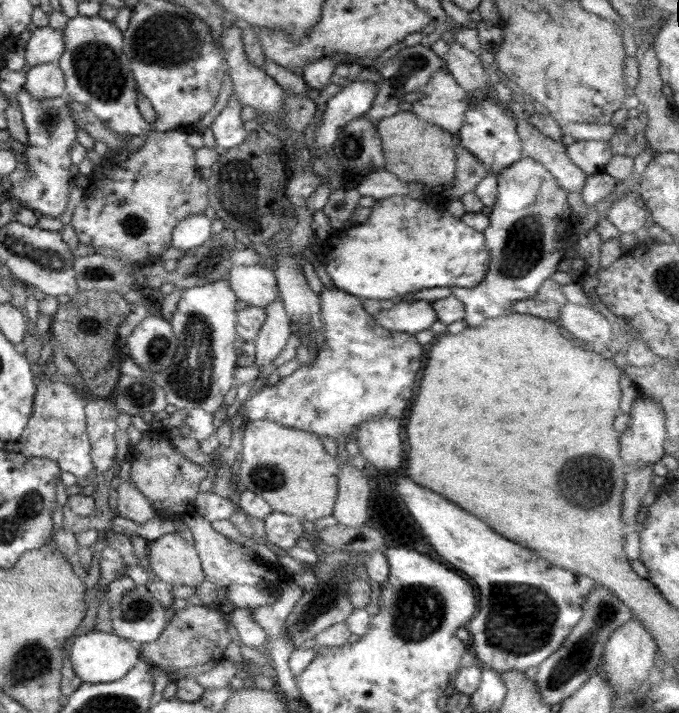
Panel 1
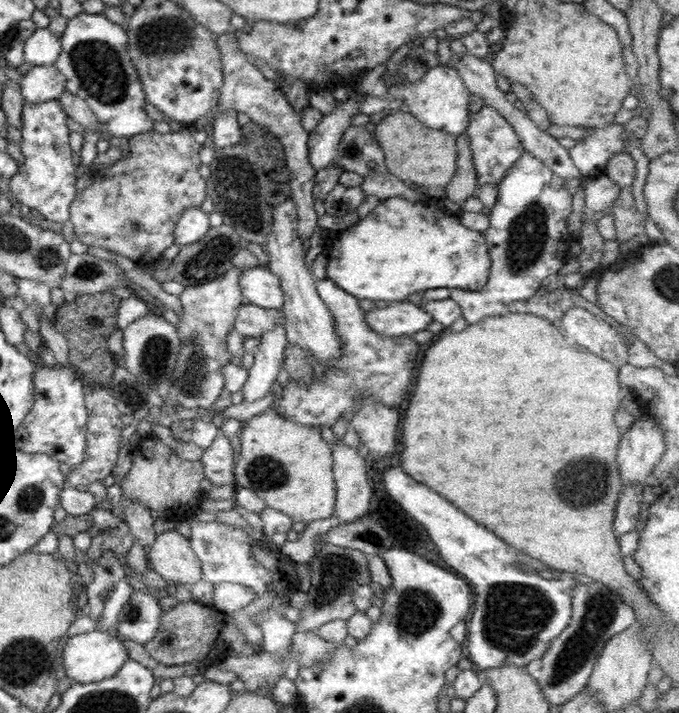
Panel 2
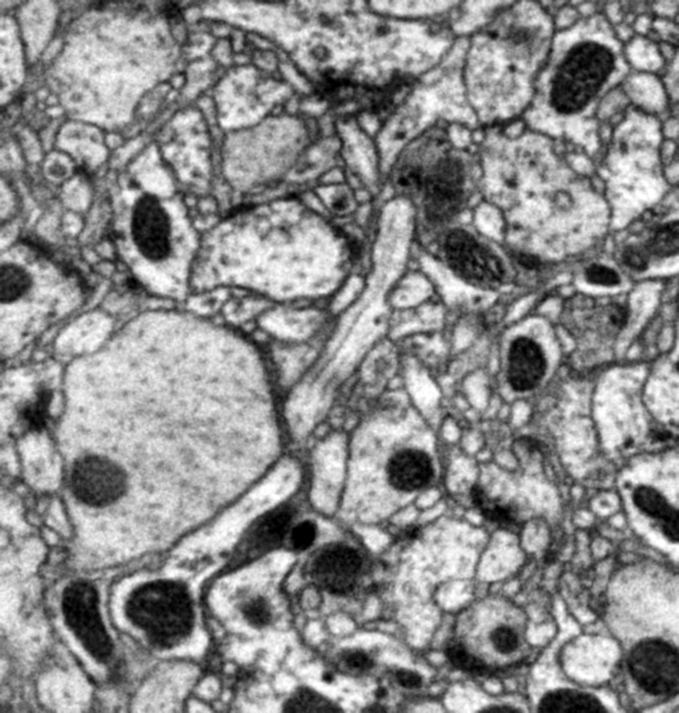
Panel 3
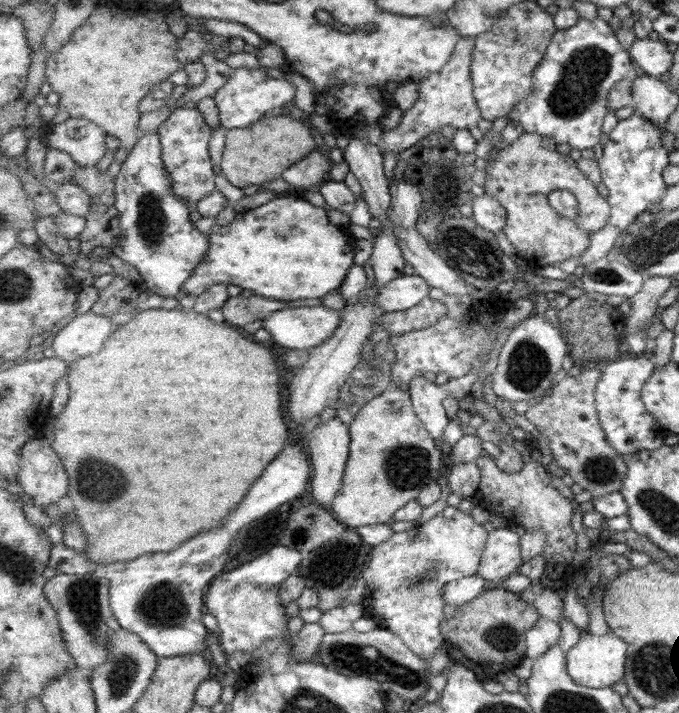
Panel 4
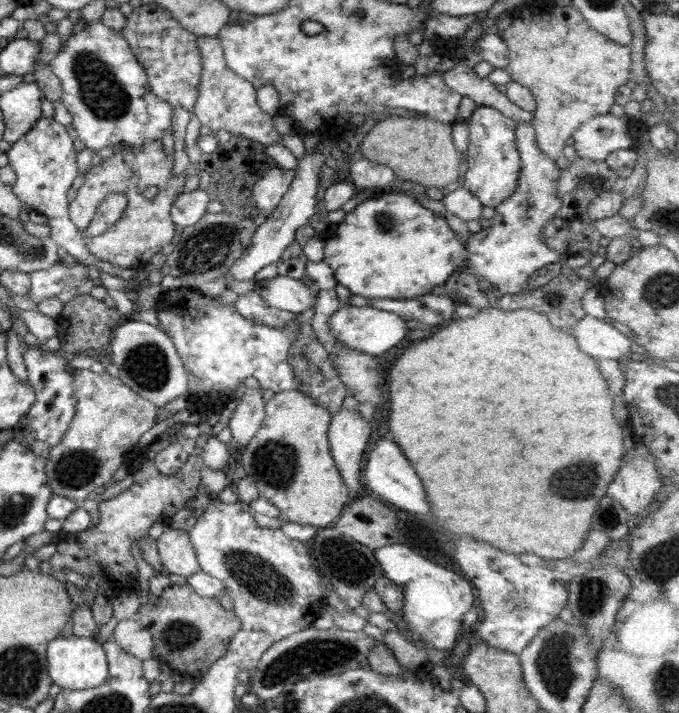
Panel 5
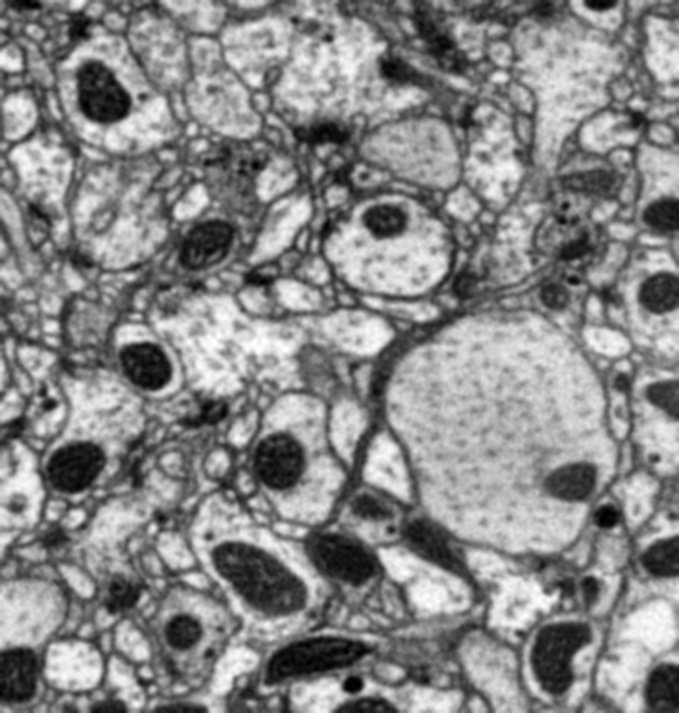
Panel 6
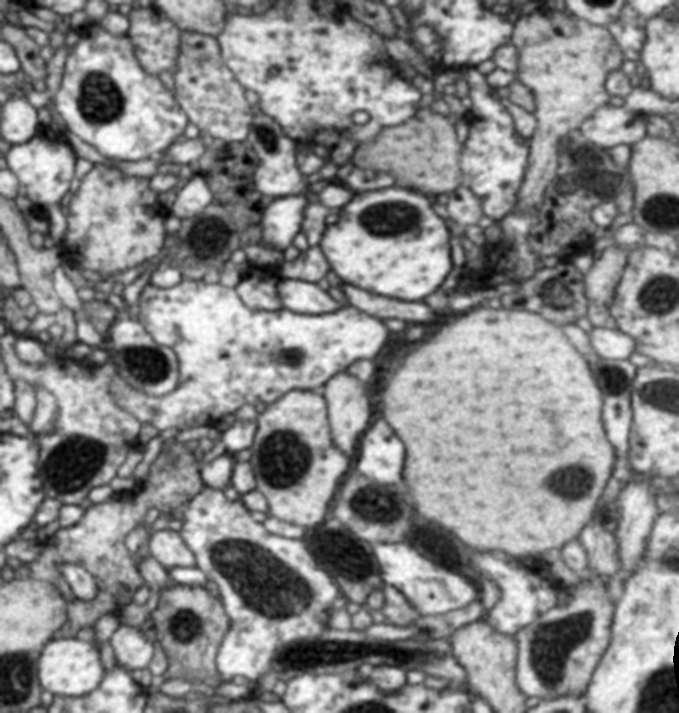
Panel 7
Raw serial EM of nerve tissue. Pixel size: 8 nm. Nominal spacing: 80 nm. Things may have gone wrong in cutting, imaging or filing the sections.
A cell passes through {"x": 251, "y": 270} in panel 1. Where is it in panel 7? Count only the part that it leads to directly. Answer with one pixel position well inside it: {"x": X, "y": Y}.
{"x": 304, "y": 298}

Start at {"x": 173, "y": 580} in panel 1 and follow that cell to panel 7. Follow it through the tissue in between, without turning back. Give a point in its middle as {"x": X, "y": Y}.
{"x": 165, "y": 546}

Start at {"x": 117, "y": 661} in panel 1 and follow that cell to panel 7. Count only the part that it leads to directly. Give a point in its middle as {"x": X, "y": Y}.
{"x": 67, "y": 668}

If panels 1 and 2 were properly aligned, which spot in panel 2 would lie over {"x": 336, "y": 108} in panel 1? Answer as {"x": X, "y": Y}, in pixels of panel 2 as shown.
{"x": 338, "y": 108}

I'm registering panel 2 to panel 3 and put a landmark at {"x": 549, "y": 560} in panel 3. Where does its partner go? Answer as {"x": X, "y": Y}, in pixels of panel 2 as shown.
{"x": 128, "y": 558}

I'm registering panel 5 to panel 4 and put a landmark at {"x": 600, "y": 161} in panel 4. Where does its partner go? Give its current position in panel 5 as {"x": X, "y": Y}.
{"x": 78, "y": 161}

